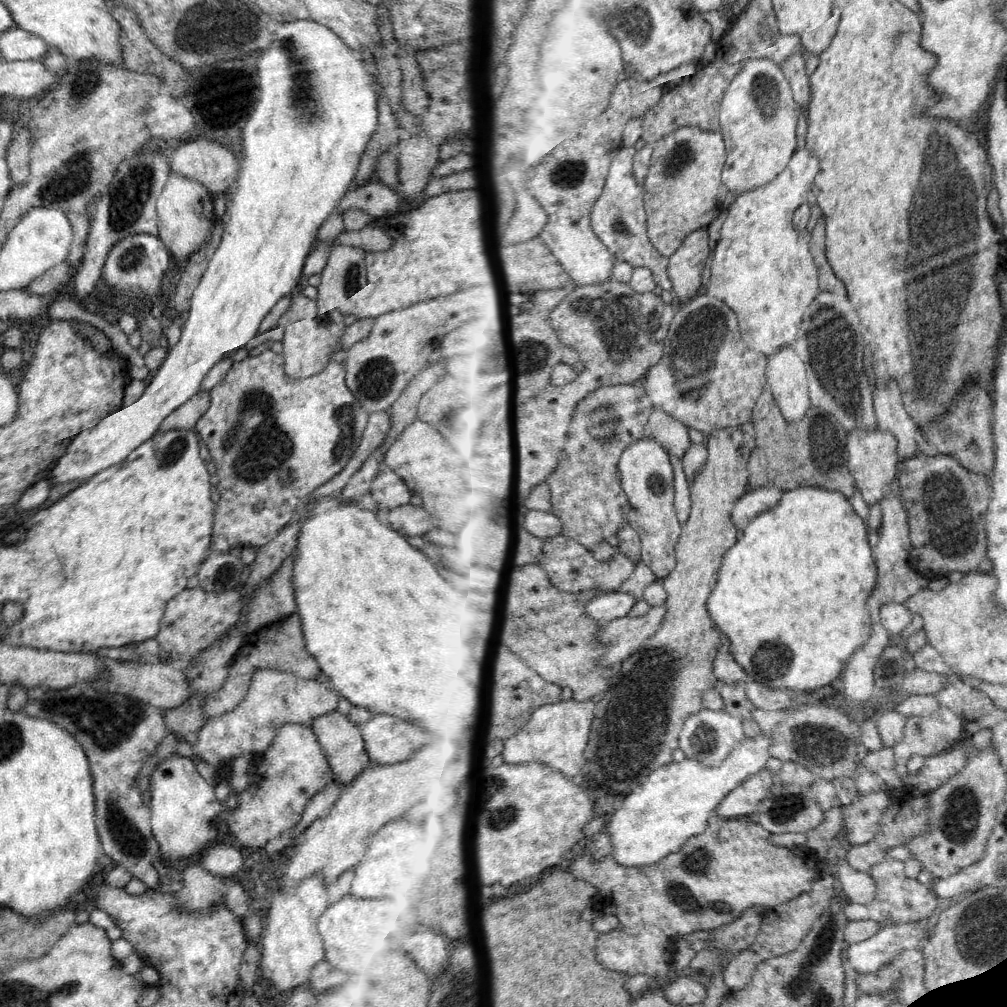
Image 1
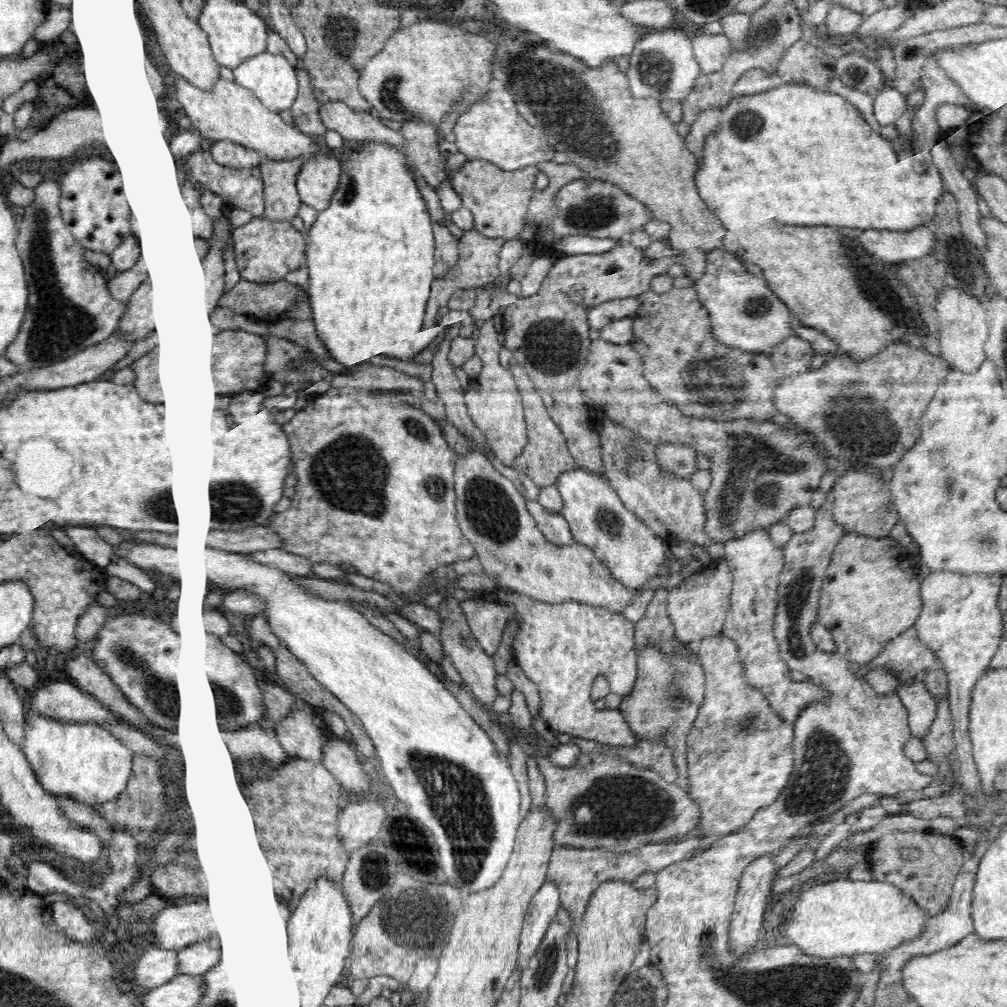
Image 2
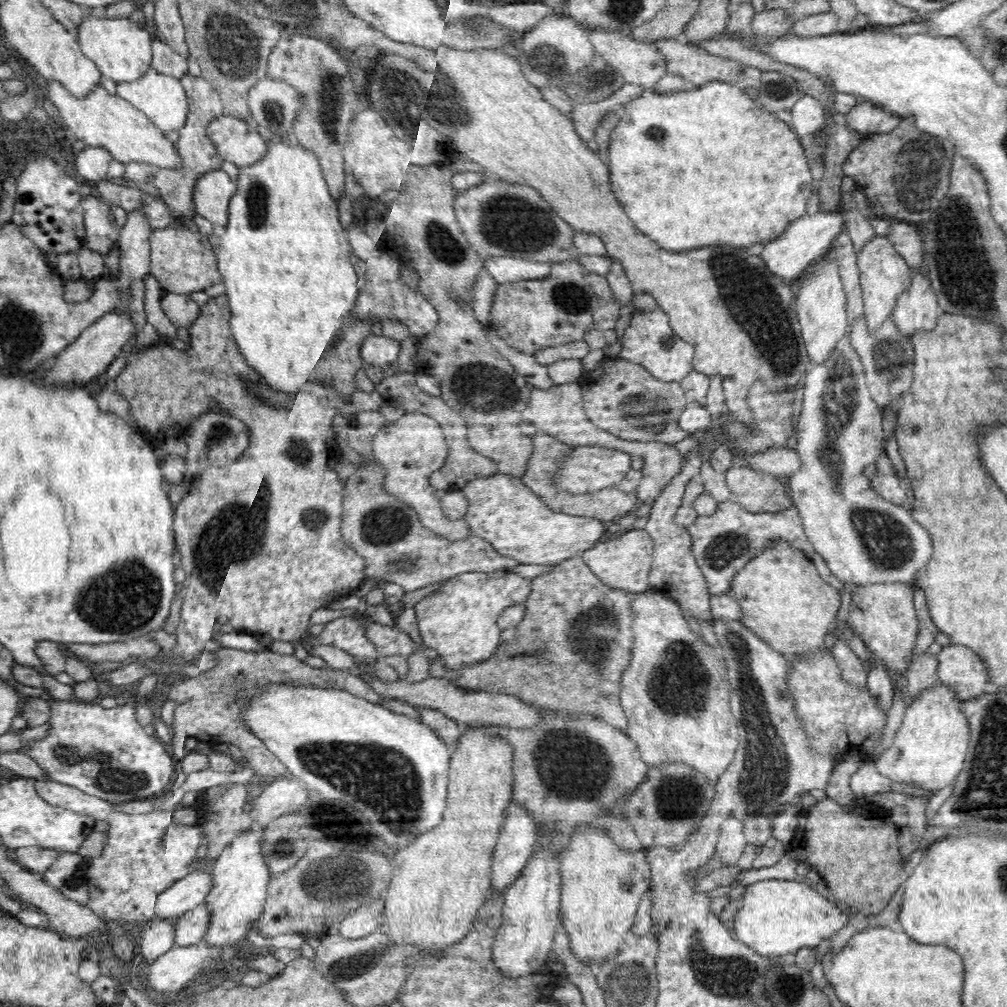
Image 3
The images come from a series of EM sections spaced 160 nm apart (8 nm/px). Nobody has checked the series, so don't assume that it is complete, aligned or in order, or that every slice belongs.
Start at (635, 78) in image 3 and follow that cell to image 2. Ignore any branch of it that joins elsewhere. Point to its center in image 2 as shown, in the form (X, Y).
(712, 51)

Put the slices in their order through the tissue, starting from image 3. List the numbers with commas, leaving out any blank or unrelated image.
3, 2, 1

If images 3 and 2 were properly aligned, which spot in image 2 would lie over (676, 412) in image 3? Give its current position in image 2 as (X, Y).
(762, 384)

